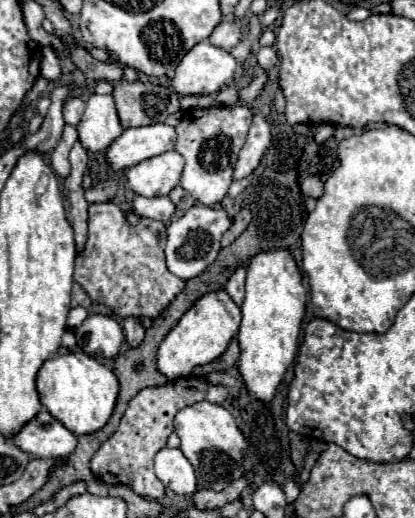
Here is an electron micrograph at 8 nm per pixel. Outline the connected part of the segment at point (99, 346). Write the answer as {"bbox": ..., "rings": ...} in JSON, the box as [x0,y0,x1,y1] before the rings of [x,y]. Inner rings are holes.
{"bbox":[74,314,124,358],"rings":[[[102,314],[88,316],[80,330],[74,330],[74,336],[82,352],[102,358],[114,358],[124,342],[124,332],[118,320]]]}

